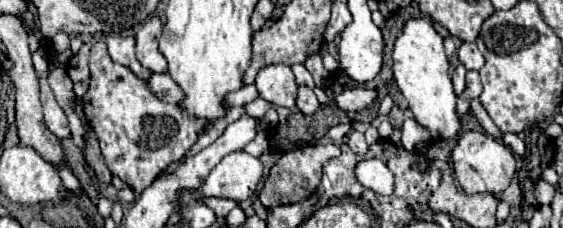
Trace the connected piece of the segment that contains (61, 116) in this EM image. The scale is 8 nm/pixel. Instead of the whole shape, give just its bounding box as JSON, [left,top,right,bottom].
[39,76,71,138]

